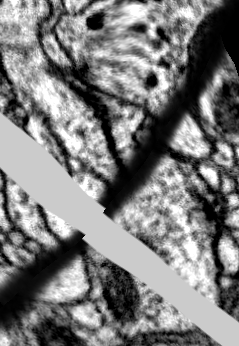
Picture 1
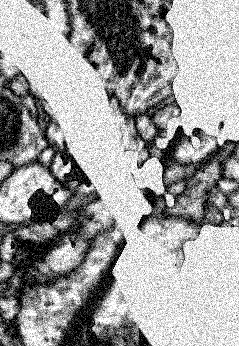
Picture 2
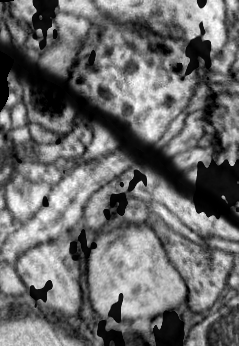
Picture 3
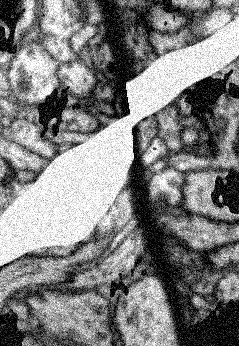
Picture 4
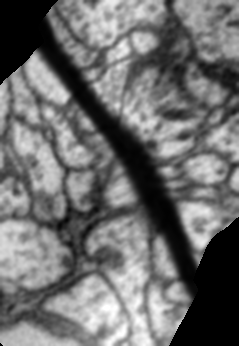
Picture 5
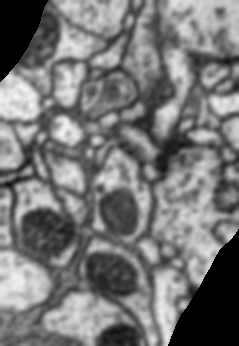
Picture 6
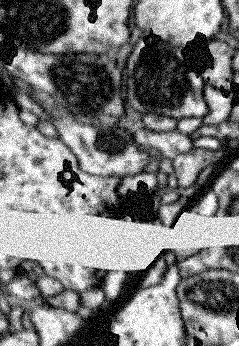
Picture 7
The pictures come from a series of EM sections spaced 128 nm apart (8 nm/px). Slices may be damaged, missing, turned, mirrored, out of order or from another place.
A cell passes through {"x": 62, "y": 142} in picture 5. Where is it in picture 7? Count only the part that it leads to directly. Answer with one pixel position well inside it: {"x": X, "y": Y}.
{"x": 172, "y": 143}

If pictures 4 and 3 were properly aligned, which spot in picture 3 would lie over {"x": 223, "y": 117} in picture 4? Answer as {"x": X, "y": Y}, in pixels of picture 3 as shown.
{"x": 222, "y": 120}

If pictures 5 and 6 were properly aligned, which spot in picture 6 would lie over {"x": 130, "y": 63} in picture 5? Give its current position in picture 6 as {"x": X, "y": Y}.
{"x": 134, "y": 41}

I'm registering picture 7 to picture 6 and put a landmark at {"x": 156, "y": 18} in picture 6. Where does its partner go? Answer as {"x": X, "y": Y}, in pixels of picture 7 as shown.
{"x": 162, "y": 323}

